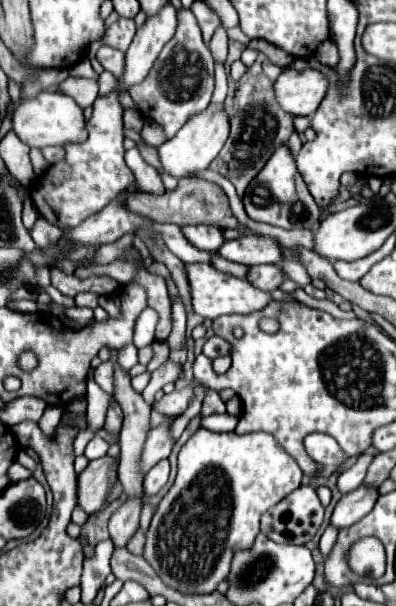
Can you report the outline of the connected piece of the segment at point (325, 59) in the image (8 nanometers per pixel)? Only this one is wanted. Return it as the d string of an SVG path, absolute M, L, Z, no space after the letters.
M327 39L325 43L321 43L321 47L317 47L317 55L315 59L327 67L335 67L339 63L339 53L337 53L337 45Z

